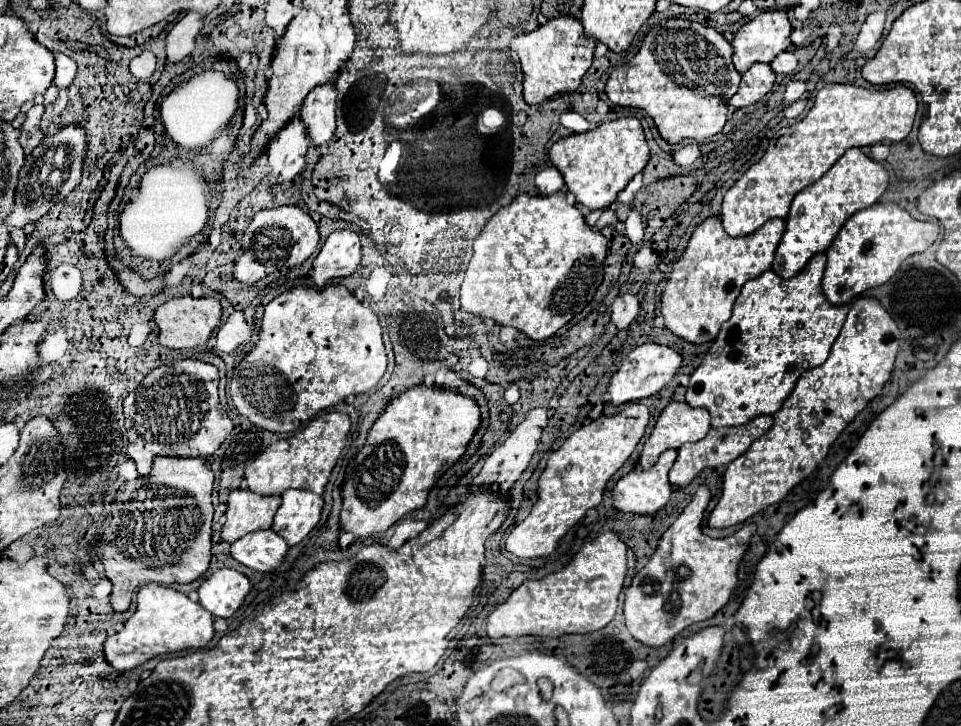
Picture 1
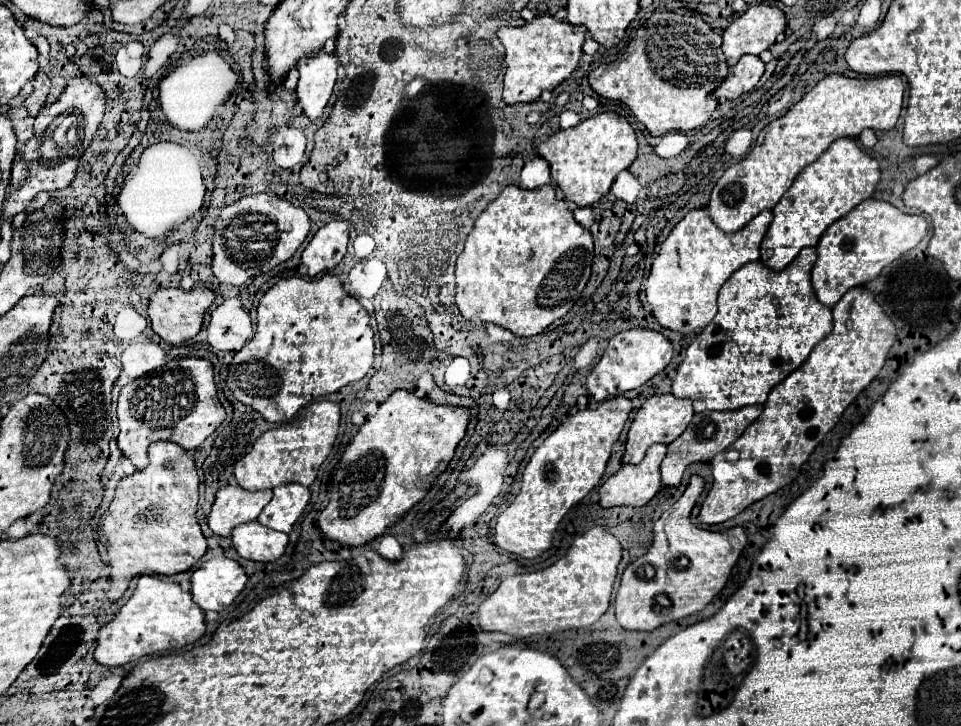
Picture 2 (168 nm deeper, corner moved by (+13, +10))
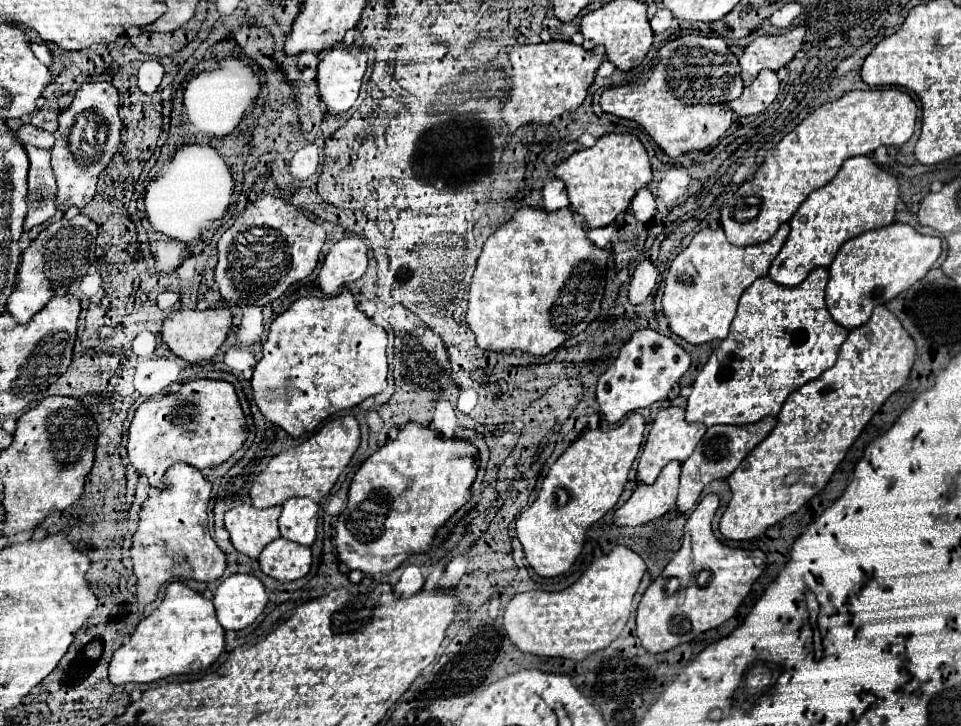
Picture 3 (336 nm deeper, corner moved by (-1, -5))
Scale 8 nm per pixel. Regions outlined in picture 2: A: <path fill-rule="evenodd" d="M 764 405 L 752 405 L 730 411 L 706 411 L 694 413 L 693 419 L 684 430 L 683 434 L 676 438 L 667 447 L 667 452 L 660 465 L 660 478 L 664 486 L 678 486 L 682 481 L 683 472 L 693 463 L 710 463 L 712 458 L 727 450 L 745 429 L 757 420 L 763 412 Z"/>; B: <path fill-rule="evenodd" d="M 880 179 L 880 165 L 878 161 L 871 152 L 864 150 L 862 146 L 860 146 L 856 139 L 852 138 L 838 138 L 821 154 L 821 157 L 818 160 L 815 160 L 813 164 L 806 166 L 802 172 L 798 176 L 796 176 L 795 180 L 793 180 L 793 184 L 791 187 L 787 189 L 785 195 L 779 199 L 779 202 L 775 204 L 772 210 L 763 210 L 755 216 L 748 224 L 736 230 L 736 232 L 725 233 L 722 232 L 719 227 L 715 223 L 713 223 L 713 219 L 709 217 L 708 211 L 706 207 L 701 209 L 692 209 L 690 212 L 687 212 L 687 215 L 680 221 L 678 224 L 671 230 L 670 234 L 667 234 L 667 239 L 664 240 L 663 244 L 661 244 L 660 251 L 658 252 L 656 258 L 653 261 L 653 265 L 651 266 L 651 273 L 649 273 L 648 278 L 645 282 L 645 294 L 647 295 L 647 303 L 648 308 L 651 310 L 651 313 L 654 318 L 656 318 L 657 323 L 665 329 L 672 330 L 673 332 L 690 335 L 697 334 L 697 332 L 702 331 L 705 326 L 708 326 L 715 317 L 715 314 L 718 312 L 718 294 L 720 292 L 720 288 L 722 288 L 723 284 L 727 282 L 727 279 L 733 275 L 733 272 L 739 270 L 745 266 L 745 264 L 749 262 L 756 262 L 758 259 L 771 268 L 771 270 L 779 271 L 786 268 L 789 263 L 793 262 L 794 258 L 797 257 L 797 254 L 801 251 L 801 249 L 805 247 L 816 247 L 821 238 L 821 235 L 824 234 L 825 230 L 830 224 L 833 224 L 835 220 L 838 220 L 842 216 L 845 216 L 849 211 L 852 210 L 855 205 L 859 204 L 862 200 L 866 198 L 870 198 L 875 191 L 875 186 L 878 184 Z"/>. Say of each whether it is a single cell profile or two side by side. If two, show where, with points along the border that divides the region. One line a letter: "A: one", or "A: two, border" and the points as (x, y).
A: one
B: two, border (772, 210), (772, 219), (759, 244), (759, 258)

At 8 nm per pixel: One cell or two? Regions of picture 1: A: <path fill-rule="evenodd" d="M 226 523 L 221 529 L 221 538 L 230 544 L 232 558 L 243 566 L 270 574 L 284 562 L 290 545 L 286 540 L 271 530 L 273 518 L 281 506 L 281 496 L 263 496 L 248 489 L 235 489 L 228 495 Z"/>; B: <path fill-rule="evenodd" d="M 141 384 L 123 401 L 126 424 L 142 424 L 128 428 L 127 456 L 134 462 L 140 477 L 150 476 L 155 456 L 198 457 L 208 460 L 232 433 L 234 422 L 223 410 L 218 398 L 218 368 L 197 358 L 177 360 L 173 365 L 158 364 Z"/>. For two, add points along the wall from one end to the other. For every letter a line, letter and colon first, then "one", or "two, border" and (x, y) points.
A: two, border (270, 529), (250, 531), (230, 545)
B: one

